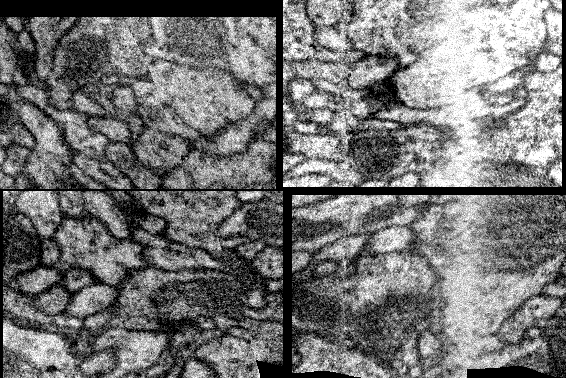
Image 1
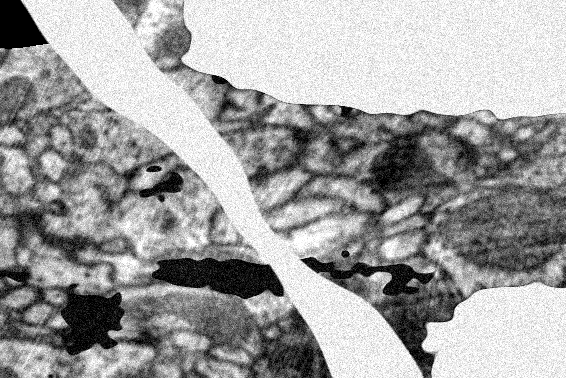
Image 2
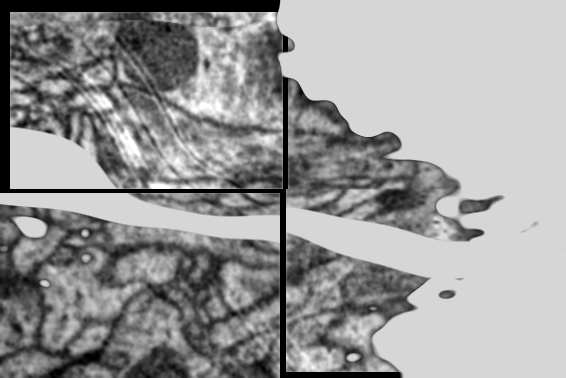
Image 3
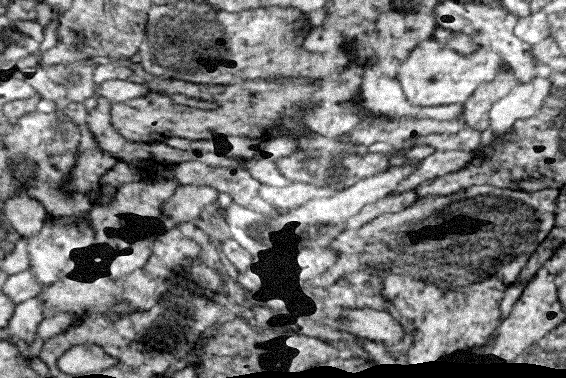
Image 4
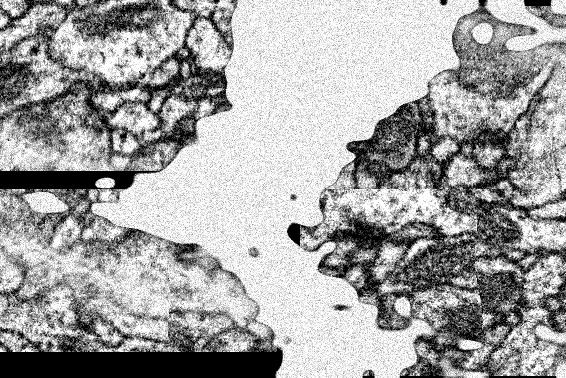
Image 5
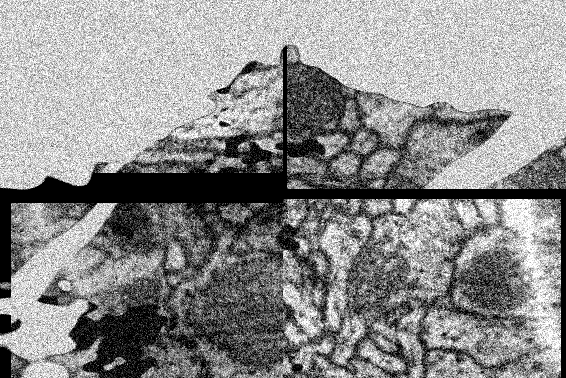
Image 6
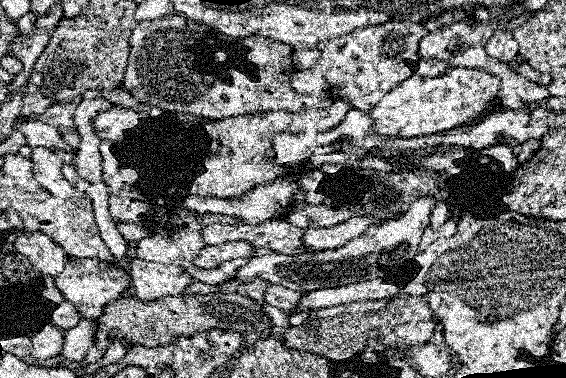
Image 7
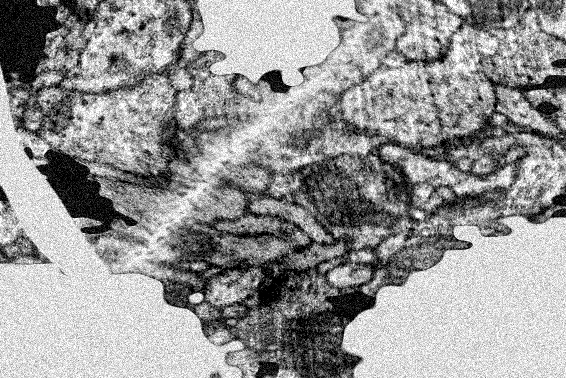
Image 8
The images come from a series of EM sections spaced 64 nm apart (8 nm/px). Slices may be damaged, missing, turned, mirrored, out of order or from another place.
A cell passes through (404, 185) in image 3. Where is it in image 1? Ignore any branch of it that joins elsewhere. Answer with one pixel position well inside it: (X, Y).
(316, 226)

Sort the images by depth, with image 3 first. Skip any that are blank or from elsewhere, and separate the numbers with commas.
3, 4, 7, 6, 1, 2, 8, 5

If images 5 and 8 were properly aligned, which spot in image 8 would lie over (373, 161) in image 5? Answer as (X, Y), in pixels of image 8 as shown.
(322, 375)

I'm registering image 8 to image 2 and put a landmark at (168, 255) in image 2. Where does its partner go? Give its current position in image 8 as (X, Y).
(107, 250)

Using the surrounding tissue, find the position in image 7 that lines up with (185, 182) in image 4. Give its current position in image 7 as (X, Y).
(204, 244)

